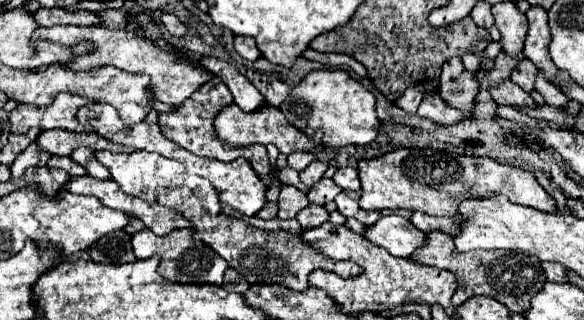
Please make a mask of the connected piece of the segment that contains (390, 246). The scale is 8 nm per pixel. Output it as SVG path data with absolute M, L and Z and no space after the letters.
M382 216L374 226L366 230L366 238L376 246L382 246L392 256L410 258L420 244L424 244L424 232L416 230L414 224L402 216Z

